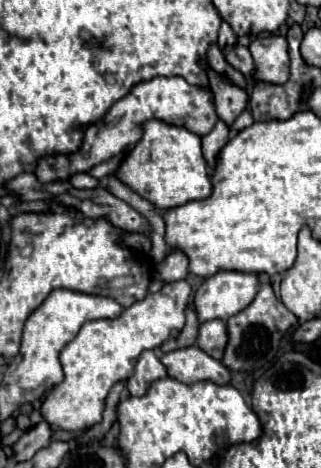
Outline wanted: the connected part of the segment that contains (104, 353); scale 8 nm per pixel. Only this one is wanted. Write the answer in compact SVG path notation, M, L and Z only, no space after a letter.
M188 281L164 285L158 293L150 293L144 301L128 307L116 319L98 319L82 325L80 333L62 349L60 363L64 381L56 385L42 401L40 415L56 431L82 431L102 421L104 399L116 381L132 375L136 359L146 349L156 349L170 335L178 335L184 327L184 309L190 303L192 287Z

